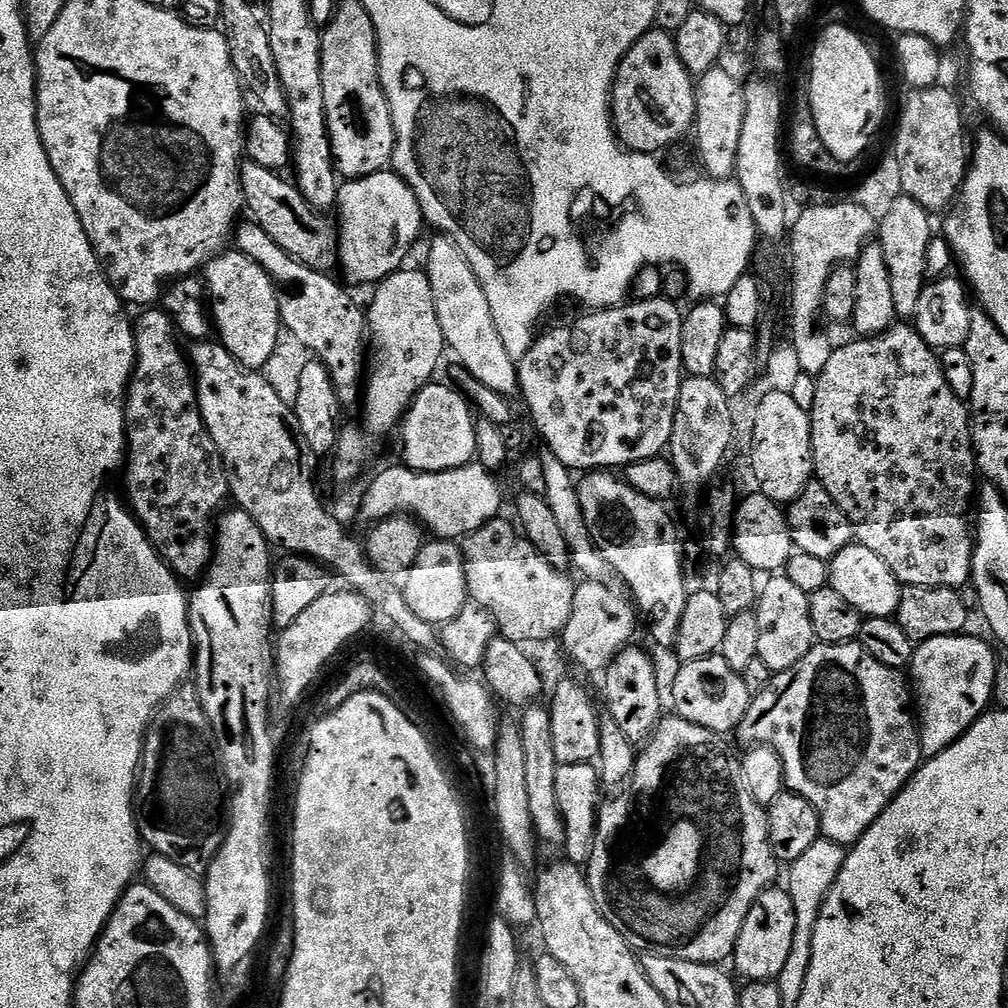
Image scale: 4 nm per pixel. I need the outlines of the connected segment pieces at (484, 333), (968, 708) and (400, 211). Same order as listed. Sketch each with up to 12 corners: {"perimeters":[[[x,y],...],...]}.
{"perimeters":[[[433,237],[426,271],[447,351],[503,396],[520,390],[474,266]],[[976,636],[915,645],[925,757],[993,703],[997,649]],[[395,171],[341,183],[338,268],[349,285],[401,271],[426,228]]]}

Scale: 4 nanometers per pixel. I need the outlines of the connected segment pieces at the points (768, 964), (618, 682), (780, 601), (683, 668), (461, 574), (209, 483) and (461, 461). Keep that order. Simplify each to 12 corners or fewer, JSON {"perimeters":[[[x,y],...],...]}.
{"perimeters":[[[767,888],[738,934],[743,979],[779,978],[794,946],[794,902]],[[629,646],[605,669],[607,715],[637,746],[662,719],[656,664]],[[763,581],[758,657],[785,672],[814,647],[809,593]],[[719,654],[686,660],[675,715],[735,733],[752,695]],[[432,538],[403,577],[410,610],[437,626],[469,607],[459,543]],[[172,317],[134,324],[122,488],[181,581],[212,566],[228,469]],[[428,383],[398,429],[403,463],[445,472],[476,460],[477,417]]]}

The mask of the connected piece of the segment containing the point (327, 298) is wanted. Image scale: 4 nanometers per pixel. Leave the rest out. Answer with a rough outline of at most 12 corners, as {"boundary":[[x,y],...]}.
{"boundary":[[241,223],[235,247],[276,283],[283,327],[357,403],[368,318],[339,279]]}

